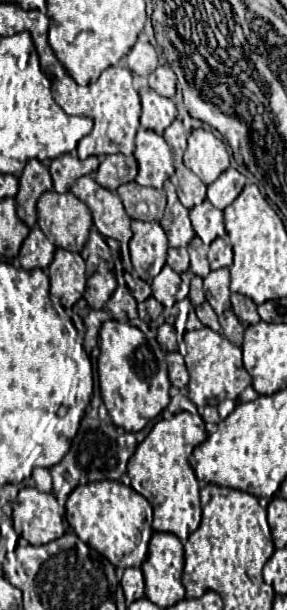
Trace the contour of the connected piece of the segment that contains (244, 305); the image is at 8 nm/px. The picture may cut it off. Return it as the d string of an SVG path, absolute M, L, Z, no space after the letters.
M232 294L230 302L232 302L234 314L240 318L240 322L242 322L244 326L250 326L250 324L260 322L260 316L258 316L258 312L256 312L256 304L254 304L250 298L246 298L246 296L242 296L242 294Z

